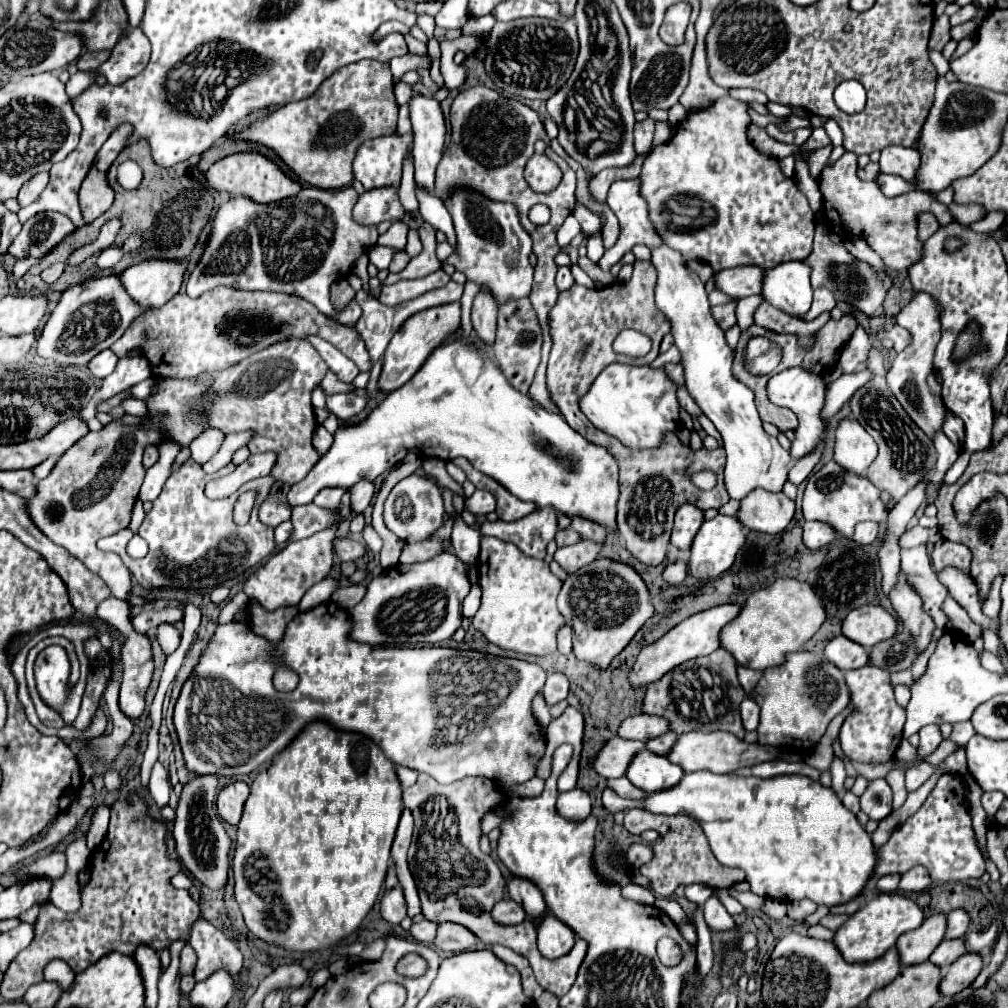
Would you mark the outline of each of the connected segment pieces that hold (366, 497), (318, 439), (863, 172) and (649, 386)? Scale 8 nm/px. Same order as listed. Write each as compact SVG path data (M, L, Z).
M361 481L361 483L355 483L351 489L351 511L353 513L363 513L363 509L367 505L371 505L373 501L373 495L375 495L375 485L369 483L369 481Z
M317 425L315 431L313 431L313 447L315 447L315 451L319 455L325 455L329 445L333 445L333 435L323 425Z
M869 163L867 167L859 169L857 175L859 175L859 179L863 179L863 181L875 181L877 175L879 175L879 163Z
M611 363L607 365L597 379L591 383L589 391L579 399L579 409L585 413L585 417L603 433L619 439L629 449L655 449L663 443L665 433L679 429L679 401L677 401L677 385L669 379L663 367L653 369L651 365L623 365L623 363Z

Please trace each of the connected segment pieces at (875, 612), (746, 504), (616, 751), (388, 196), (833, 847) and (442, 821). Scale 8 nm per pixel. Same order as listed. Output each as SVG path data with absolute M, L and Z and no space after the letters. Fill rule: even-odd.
M863 605L849 611L841 627L841 633L847 639L863 647L873 647L875 643L891 639L895 631L897 621L881 605Z
M751 491L737 511L737 519L751 531L781 533L793 519L795 503L785 493Z
M611 737L607 743L599 749L599 753L593 759L593 769L605 779L617 779L623 777L633 755L643 749L645 743L641 741L625 741L621 737Z
M377 187L377 191L365 191L355 209L355 221L361 225L379 225L381 221L401 219L405 213L395 187Z
M711 771L687 773L673 789L665 789L647 799L621 799L611 789L603 791L603 807L609 813L645 809L655 815L689 815L697 819L709 839L711 851L719 863L739 867L745 871L751 893L779 901L811 899L817 905L841 905L859 897L875 869L875 847L869 833L861 827L857 817L843 807L833 789L823 787L803 775L779 775L773 779L735 777L735 774L715 774Z
M421 773L417 783L403 791L403 803L411 809L415 817L413 841L409 847L409 867L419 889L421 909L425 919L431 919L433 923L459 923L473 931L473 935L481 939L485 945L501 943L517 951L529 961L537 977L537 983L555 997L561 997L575 983L579 965L587 951L585 941L577 939L575 947L567 955L549 961L537 951L535 921L523 921L519 925L505 927L497 925L491 919L493 905L503 899L505 879L497 863L489 855L483 855L483 851L479 849L479 837L483 835L483 815L501 807L503 801L505 795L501 795L501 791L497 791L493 783L489 783L489 787L485 783L479 783L479 777L467 777L451 785L441 785L431 775ZM453 839L457 839L459 843L453 843Z

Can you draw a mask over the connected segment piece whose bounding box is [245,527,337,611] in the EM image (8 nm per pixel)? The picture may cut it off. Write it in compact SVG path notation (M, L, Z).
M329 527L321 533L315 533L309 539L297 541L295 545L287 545L283 551L271 555L269 561L257 573L253 573L245 583L245 593L247 593L249 601L257 601L267 611L297 605L301 601L301 597L305 595L305 591L311 585L323 581L325 575L329 573L329 569L333 565L335 531L337 531L337 527Z

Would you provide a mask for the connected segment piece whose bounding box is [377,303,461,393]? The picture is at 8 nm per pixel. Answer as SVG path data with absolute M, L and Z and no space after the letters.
M459 303L431 307L431 309L425 309L421 313L411 315L399 327L399 331L389 341L389 347L385 349L383 369L381 369L381 375L379 375L379 381L377 381L377 389L381 393L391 393L391 391L399 389L401 385L405 385L407 379L421 369L421 365L425 363L429 353L435 347L439 347L445 341L445 337L451 335L459 327L459 323L461 323L461 305Z

